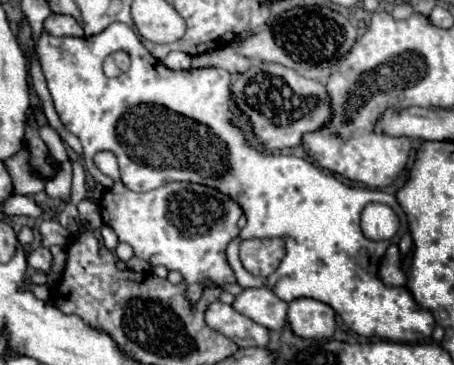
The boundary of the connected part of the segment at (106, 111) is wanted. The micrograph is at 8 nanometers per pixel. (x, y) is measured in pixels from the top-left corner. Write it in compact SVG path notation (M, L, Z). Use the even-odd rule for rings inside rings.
M22 19L20 27L18 27L18 43L20 43L22 51L26 53L26 57L30 57L32 53L36 55L36 59L38 59L38 63L40 63L40 67L42 67L44 79L46 79L46 83L48 83L48 91L50 91L52 101L54 101L54 109L56 109L56 113L60 115L60 121L64 123L64 127L66 127L70 133L74 133L74 135L80 139L82 147L84 147L84 165L86 165L86 169L90 171L90 175L92 175L96 181L100 181L104 187L110 187L112 179L110 179L108 175L104 175L104 173L94 165L92 157L94 157L94 153L98 153L98 151L110 149L110 151L114 151L116 157L118 157L120 179L122 179L122 183L124 183L128 189L132 189L132 191L142 193L142 191L158 189L158 187L162 187L162 185L166 185L166 183L172 183L172 181L192 181L192 183L204 183L204 185L208 185L208 187L216 187L218 191L230 195L230 197L242 207L242 211L244 211L248 223L246 223L244 231L240 231L238 239L234 239L234 241L228 245L228 249L226 249L228 263L230 263L230 267L234 269L234 275L236 275L238 285L242 285L242 287L260 287L260 277L248 275L248 271L244 271L244 267L242 267L242 263L240 263L240 257L238 257L238 245L240 245L244 239L254 239L254 237L282 237L282 239L286 241L284 265L280 265L280 267L276 269L274 275L270 275L270 277L264 279L264 285L266 285L270 291L274 291L274 295L278 295L280 299L284 299L284 301L288 301L288 303L290 303L292 299L300 299L300 297L310 297L310 299L328 303L328 305L342 317L342 321L344 321L352 331L356 331L358 335L364 335L364 337L378 337L378 339L398 341L398 343L416 343L416 341L430 339L432 329L434 329L434 325L436 325L436 323L434 323L434 317L430 315L430 311L420 309L420 307L416 305L414 297L410 295L410 291L408 291L406 287L384 287L382 281L378 279L378 273L376 273L376 271L378 271L378 263L380 263L384 251L388 249L388 245L390 245L392 241L398 241L398 239L390 239L390 241L370 241L370 239L364 237L364 233L362 233L362 229L360 229L360 213L362 213L362 209L364 209L368 203L376 201L376 203L384 203L384 205L388 205L388 207L392 207L392 209L396 211L396 215L400 217L400 223L402 223L402 231L404 231L404 229L406 229L406 217L402 215L402 209L400 209L400 205L396 203L396 197L390 195L390 193L386 193L386 191L380 191L380 189L350 187L350 185L342 183L340 179L336 179L334 175L324 173L324 171L318 169L314 163L310 163L310 161L306 161L306 159L302 159L302 157L294 157L294 155L264 155L262 151L258 151L258 149L246 145L246 137L244 137L242 129L236 127L236 125L232 123L234 103L232 103L232 93L230 93L230 73L228 73L228 71L216 69L216 67L210 67L210 69L190 69L190 71L172 71L172 69L164 67L158 59L154 59L154 57L150 55L150 51L146 51L146 47L140 43L140 39L136 37L136 33L134 33L128 25L124 25L124 23L112 23L112 25L106 27L102 33L92 35L92 37L54 37L54 35L48 35L48 31L42 29L42 33L40 33L40 37L38 37L38 41L36 41L36 39L32 37L32 27L30 27L28 19ZM116 51L126 51L126 53L130 55L130 61L132 61L130 73L124 73L124 75L120 75L120 77L116 77L116 79L108 79L108 77L102 73L102 63L104 63L104 59L106 59L108 55L112 55L112 53L116 53Z

